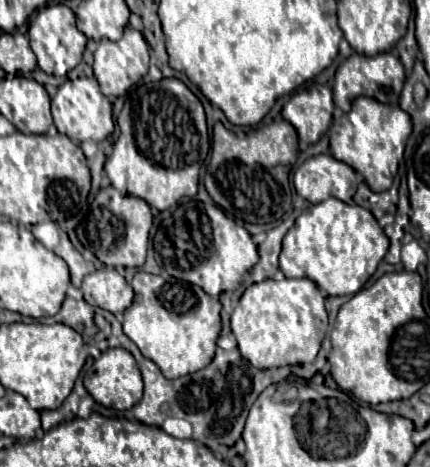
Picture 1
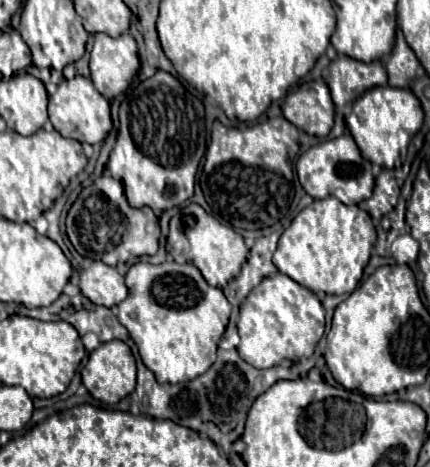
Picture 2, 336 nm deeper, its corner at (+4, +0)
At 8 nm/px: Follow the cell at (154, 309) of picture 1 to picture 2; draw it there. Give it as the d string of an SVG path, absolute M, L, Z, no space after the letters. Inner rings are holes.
M134 263L126 273L128 297L118 305L118 321L134 339L144 365L160 383L190 381L216 361L216 347L230 317L230 303L222 289L206 283L202 273L186 263Z

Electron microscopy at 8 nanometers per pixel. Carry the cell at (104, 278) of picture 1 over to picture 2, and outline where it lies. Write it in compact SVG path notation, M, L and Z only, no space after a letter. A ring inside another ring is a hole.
M102 261L90 263L80 275L80 291L96 305L112 307L126 299L128 289L124 285L124 275Z

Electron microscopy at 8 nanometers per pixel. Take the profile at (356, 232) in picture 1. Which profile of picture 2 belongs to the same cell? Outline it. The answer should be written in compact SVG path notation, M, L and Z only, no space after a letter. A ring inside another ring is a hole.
M336 197L316 199L304 207L282 233L274 253L274 265L280 273L306 285L314 293L352 293L362 279L362 271L376 243L376 229L366 211L358 205L344 205Z

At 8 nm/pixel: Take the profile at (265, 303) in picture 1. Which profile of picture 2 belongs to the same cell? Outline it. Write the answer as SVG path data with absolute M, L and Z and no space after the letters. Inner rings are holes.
M276 273L256 285L240 305L238 353L246 363L258 369L266 369L285 360L310 357L324 332L325 310L318 297L288 275Z

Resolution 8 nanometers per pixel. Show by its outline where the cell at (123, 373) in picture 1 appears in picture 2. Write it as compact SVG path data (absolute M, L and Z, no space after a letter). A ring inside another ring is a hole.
M120 339L102 343L90 353L88 363L82 369L82 383L86 385L90 395L102 403L118 403L126 395L130 395L136 387L136 361L130 347Z

